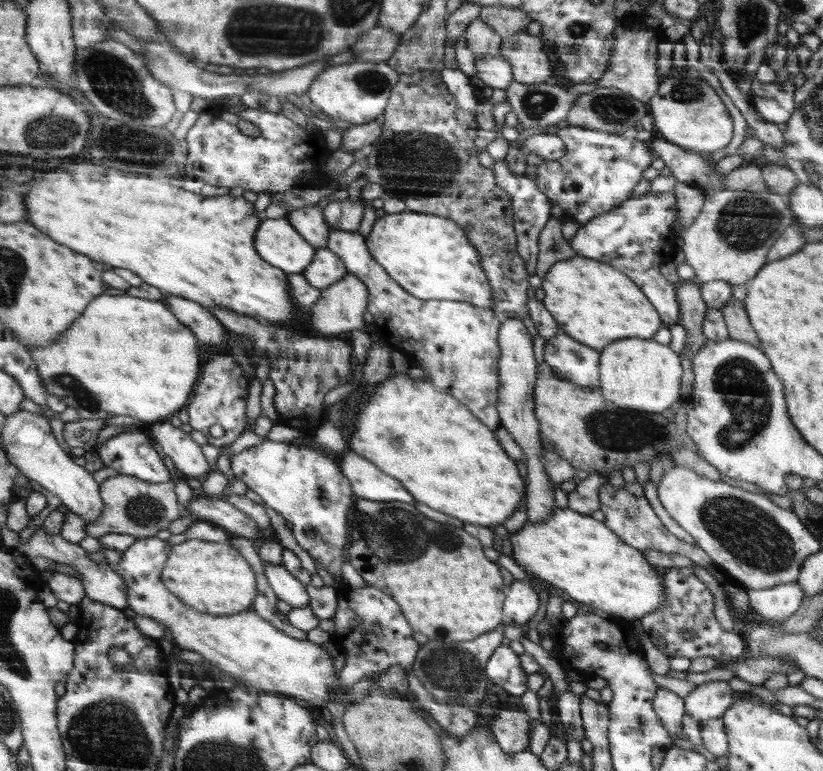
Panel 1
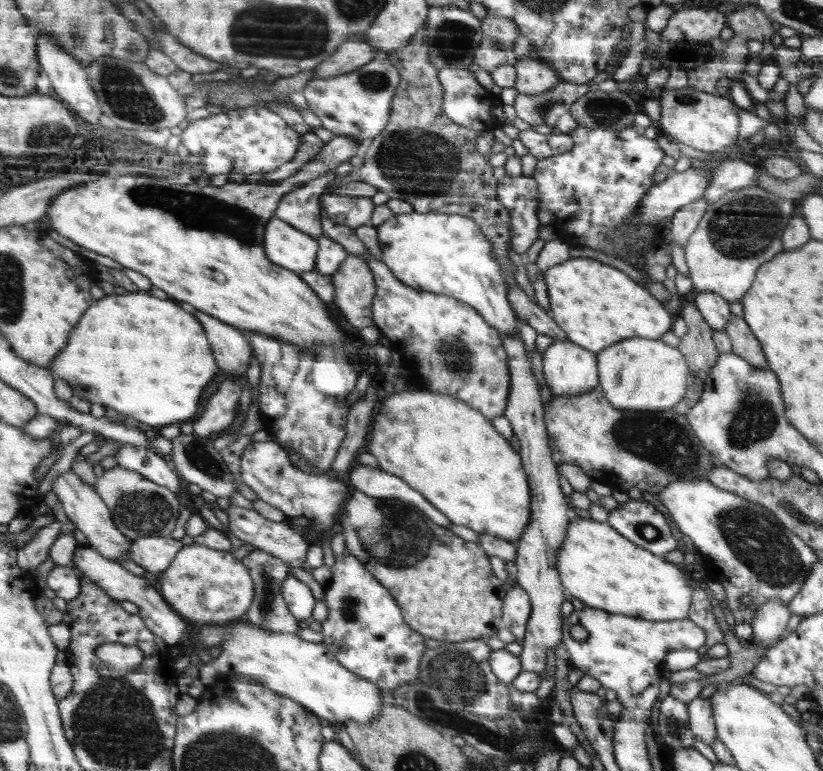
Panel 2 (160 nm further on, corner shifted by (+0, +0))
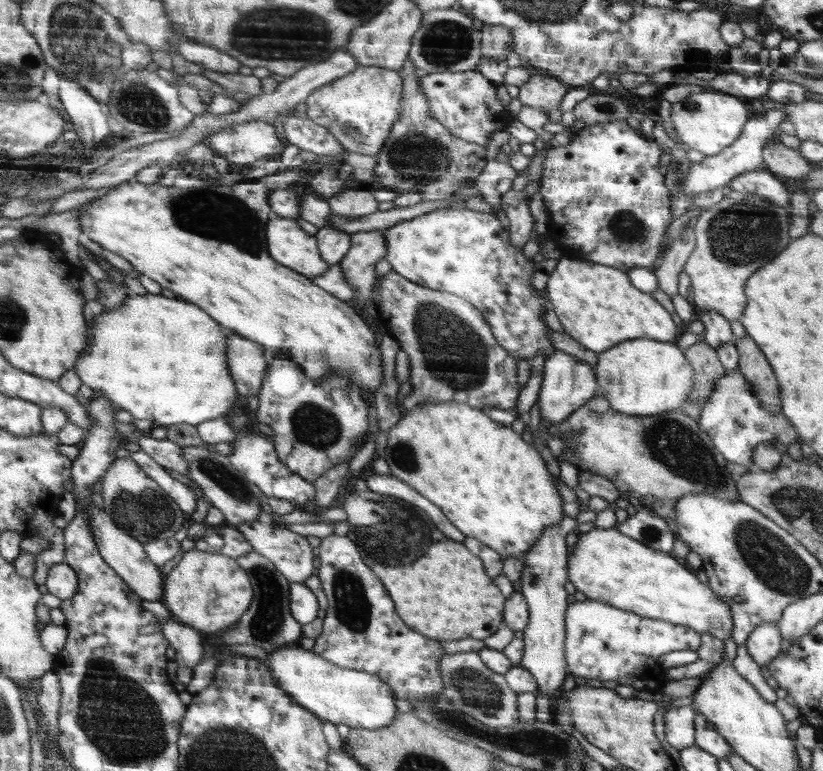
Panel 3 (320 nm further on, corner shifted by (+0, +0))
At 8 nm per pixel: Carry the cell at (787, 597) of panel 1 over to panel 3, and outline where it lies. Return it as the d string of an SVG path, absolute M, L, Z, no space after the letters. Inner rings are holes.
M764 623L756 628L744 644L747 654L752 660L762 666L774 660L782 650L782 637L777 623Z

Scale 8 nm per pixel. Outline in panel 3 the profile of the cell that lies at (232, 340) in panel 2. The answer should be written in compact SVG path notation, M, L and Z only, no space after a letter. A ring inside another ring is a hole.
M236 333L227 336L226 359L230 371L230 376L234 381L236 392L246 396L246 398L259 396L262 388L262 381L268 374L268 366L266 365L265 356L263 355L263 346L256 342L244 338Z

